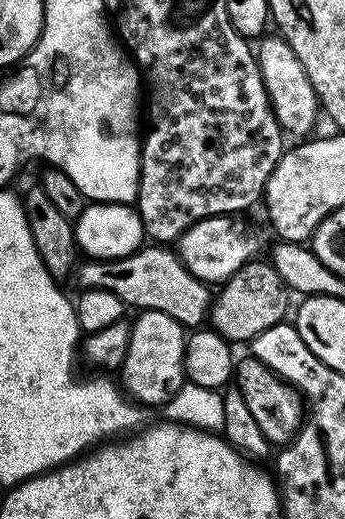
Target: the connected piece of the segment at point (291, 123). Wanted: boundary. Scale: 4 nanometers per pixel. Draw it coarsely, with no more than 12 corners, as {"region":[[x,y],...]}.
{"region":[[257,42],[258,70],[287,134],[315,132],[318,95],[296,51]]}

